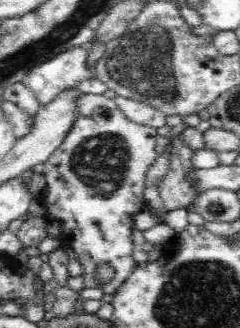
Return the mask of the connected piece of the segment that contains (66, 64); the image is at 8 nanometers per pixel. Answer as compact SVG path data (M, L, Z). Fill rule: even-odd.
M85 46L72 47L71 49L67 49L67 51L61 51L61 53L55 55L53 59L49 59L49 61L45 61L45 63L34 67L21 82L33 92L35 99L41 105L47 105L47 103L53 101L59 93L72 89L72 87L77 86L81 81L93 77L96 78L96 69L89 71L85 66L87 56L88 51Z

